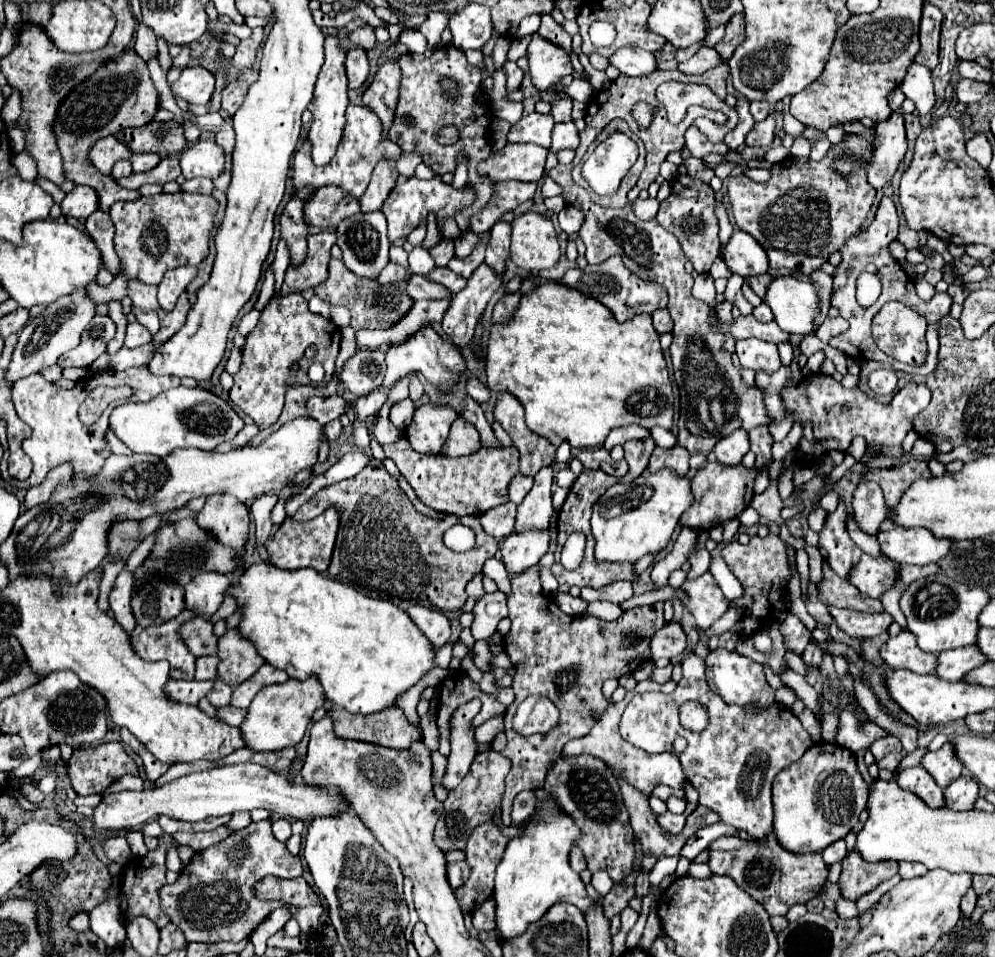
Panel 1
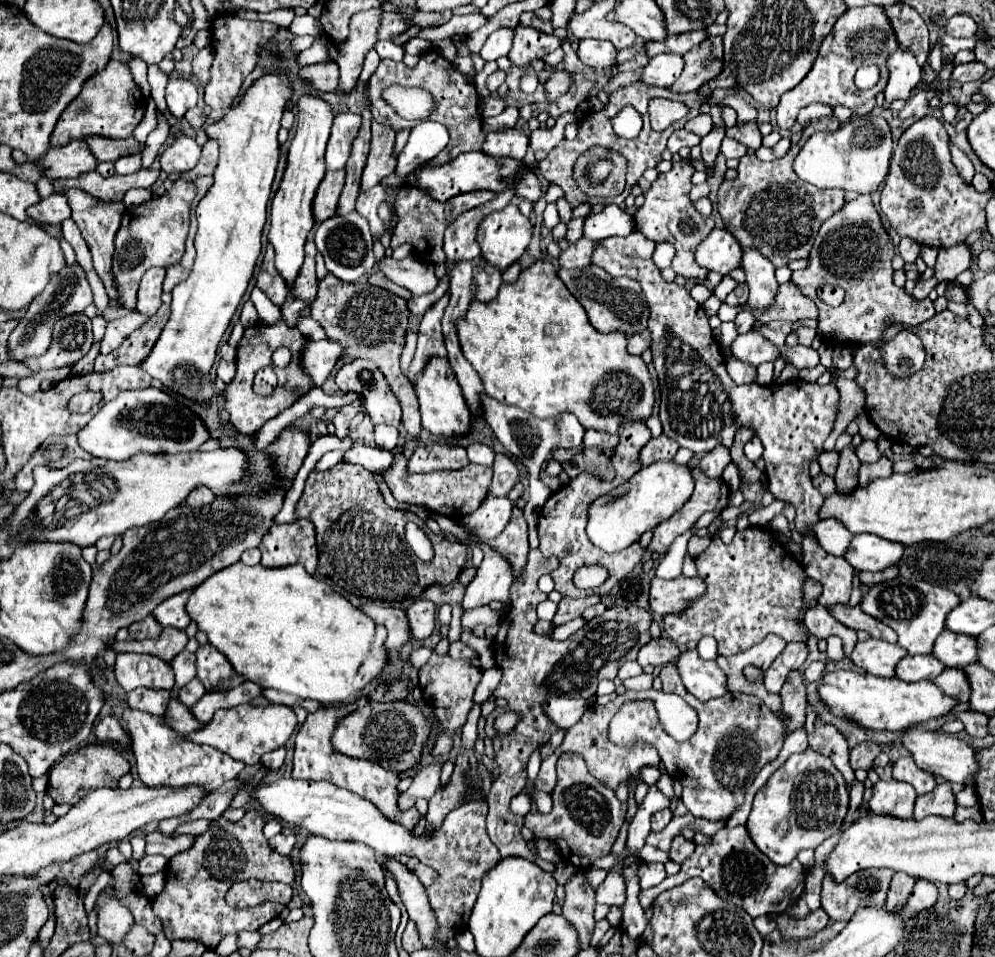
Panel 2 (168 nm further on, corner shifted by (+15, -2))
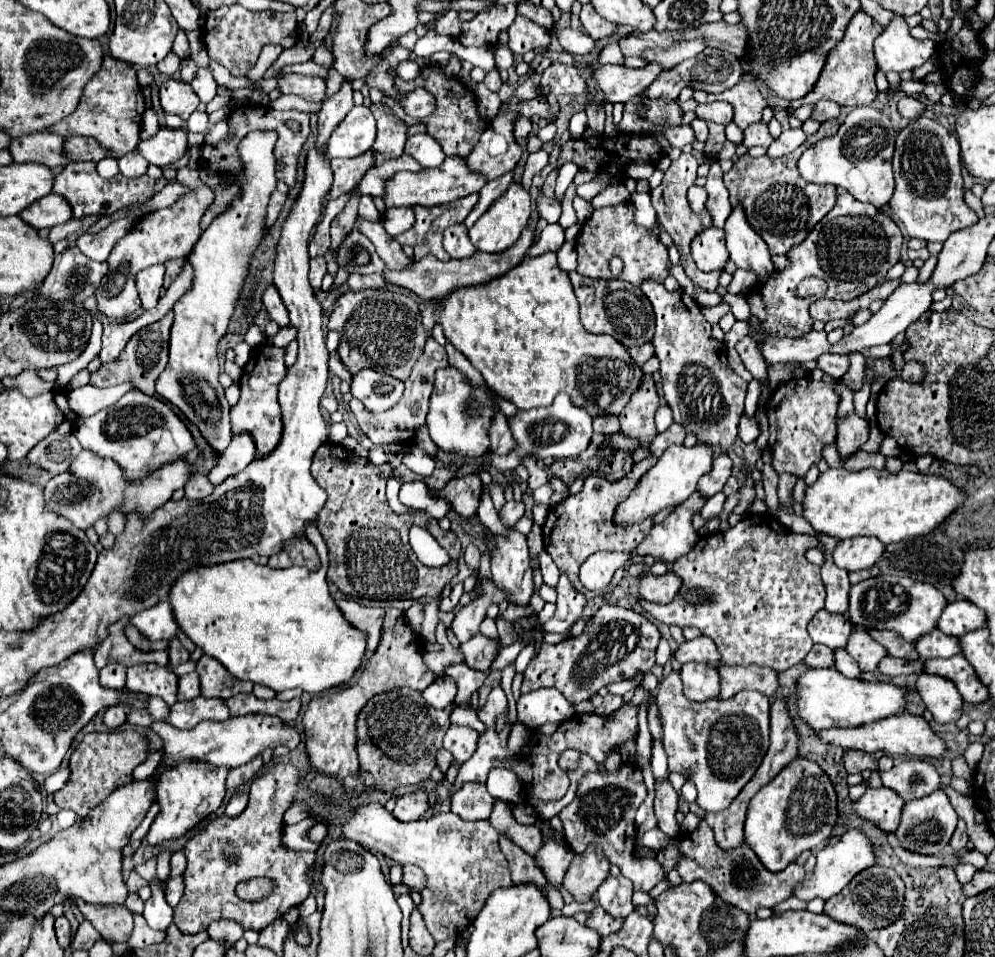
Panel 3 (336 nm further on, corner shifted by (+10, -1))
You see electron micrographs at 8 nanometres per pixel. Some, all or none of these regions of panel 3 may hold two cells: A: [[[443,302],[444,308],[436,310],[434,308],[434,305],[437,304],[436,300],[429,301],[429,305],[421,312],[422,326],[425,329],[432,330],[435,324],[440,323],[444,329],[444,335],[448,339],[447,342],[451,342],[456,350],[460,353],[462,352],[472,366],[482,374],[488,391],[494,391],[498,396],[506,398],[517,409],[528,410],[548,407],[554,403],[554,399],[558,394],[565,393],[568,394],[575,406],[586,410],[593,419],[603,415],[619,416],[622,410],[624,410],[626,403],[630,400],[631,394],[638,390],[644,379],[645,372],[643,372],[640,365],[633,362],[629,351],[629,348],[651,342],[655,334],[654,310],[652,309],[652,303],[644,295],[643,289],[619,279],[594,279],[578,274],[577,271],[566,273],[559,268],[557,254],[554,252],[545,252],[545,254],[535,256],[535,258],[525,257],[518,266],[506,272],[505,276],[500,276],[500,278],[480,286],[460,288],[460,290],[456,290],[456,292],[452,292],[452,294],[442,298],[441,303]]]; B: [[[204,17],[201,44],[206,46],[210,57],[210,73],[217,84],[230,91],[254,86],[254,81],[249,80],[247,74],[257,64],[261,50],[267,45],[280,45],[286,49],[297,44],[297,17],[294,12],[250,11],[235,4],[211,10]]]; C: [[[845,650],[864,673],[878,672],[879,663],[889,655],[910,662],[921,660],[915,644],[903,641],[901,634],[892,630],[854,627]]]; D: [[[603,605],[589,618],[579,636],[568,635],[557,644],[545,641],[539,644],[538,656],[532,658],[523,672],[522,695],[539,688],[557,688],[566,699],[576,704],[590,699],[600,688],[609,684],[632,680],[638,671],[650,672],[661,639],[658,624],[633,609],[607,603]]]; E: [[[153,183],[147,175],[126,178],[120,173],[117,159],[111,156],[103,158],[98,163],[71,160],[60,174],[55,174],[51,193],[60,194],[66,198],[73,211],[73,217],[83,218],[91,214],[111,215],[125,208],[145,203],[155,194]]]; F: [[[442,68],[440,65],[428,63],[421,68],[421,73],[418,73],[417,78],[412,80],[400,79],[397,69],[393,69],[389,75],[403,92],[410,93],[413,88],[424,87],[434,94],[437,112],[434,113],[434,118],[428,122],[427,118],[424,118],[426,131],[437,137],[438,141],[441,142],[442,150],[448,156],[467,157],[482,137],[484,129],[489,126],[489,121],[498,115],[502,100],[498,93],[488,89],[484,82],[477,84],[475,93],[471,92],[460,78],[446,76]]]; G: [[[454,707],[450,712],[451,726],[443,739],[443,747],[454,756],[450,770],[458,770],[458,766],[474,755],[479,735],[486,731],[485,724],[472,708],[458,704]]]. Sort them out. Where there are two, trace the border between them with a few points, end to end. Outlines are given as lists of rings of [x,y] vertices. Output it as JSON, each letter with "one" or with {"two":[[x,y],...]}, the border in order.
{"A":{"two":[[569,273],[568,278],[578,301],[581,323],[593,333],[613,335],[628,349]]},"B":{"two":[[210,58],[216,60],[233,75],[246,77]]},"C":{"two":[[867,629],[866,631],[889,654]]},"D":"one","E":{"two":[[97,163],[96,171],[103,178],[112,177],[119,173]]},"F":{"two":[[475,93],[478,113],[488,121]]},"G":{"two":[[451,724],[468,725],[479,734]]}}

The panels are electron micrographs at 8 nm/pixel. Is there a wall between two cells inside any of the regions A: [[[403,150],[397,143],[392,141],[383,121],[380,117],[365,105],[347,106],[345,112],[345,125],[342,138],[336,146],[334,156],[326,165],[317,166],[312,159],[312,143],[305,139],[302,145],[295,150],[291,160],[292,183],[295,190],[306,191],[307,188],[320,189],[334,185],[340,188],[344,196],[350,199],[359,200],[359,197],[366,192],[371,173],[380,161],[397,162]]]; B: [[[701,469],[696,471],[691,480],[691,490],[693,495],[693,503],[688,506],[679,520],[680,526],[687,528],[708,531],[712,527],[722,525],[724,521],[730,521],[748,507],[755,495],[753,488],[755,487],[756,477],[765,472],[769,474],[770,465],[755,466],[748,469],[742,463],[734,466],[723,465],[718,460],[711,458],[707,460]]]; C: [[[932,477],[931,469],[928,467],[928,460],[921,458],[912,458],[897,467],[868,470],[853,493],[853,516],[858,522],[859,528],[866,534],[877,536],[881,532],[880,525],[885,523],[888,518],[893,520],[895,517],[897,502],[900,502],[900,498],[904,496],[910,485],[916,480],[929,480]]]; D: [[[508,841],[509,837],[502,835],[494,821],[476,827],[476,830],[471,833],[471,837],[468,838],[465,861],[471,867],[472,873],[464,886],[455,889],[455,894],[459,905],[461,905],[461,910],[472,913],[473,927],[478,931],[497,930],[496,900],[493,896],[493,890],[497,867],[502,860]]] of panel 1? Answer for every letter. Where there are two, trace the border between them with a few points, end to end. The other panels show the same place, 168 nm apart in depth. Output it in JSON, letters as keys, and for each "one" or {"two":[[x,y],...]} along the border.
{"A":"one","B":"one","C":{"two":[[860,480],[871,480],[881,489],[886,505],[887,518]]},"D":{"two":[[492,896],[488,896],[471,912]]}}

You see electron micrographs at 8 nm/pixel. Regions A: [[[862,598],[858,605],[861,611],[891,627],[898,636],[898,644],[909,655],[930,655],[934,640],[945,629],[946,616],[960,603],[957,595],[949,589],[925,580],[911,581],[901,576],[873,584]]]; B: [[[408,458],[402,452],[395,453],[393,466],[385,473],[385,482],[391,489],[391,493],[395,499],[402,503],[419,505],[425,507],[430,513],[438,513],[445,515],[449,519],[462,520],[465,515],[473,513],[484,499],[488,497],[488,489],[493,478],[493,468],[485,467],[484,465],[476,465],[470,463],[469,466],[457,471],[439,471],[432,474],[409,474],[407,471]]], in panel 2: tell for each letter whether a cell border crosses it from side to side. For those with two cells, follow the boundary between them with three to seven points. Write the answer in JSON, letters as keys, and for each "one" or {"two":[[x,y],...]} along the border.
{"A":"one","B":"one"}

